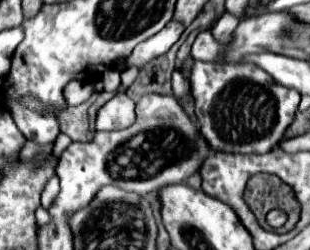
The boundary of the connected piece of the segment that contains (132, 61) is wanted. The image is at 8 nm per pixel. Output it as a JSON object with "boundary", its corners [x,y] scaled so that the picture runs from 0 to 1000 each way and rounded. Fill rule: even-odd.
{"boundary":[[[545,84],[506,140],[487,148],[487,164],[461,164],[461,172],[448,172],[429,196],[429,212],[410,236],[410,260],[435,260],[435,268],[455,276],[468,252],[481,252],[481,244],[532,220],[558,188],[558,172],[584,148],[590,116],[597,108],[584,92],[571,100],[565,84]]]}

